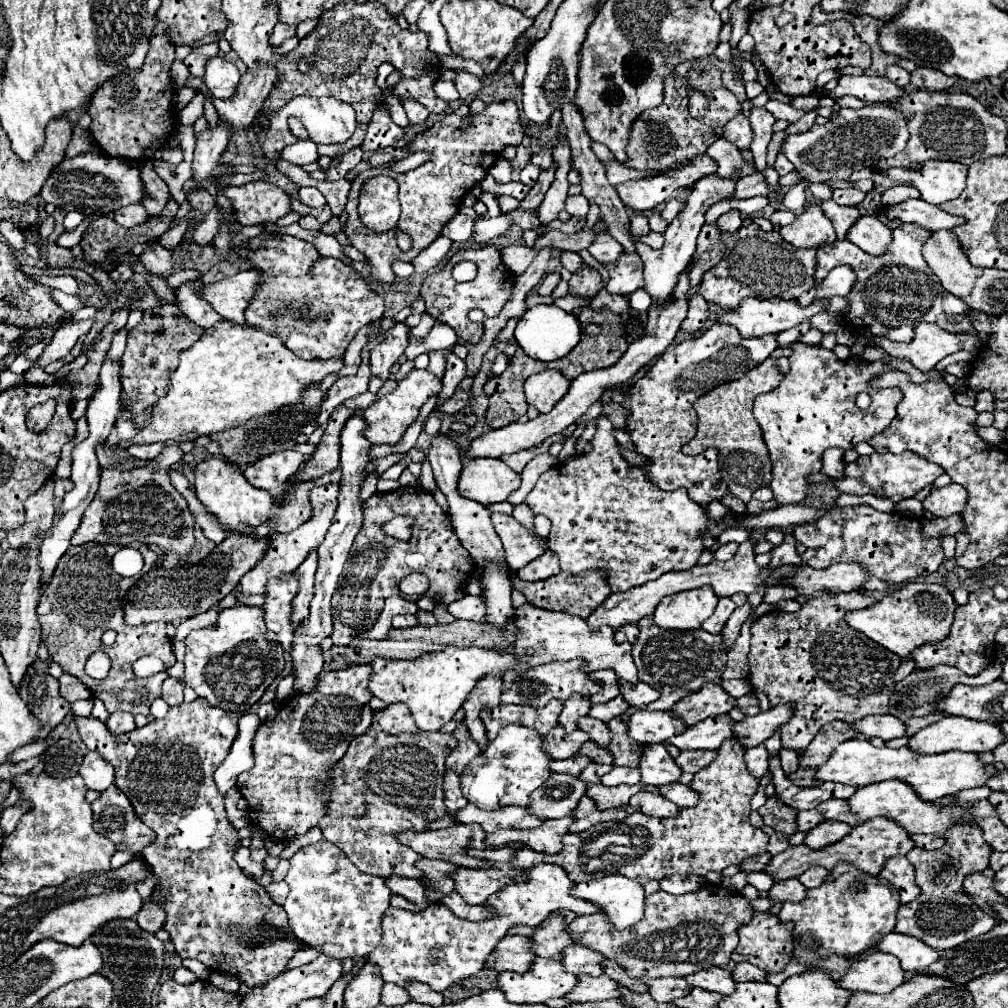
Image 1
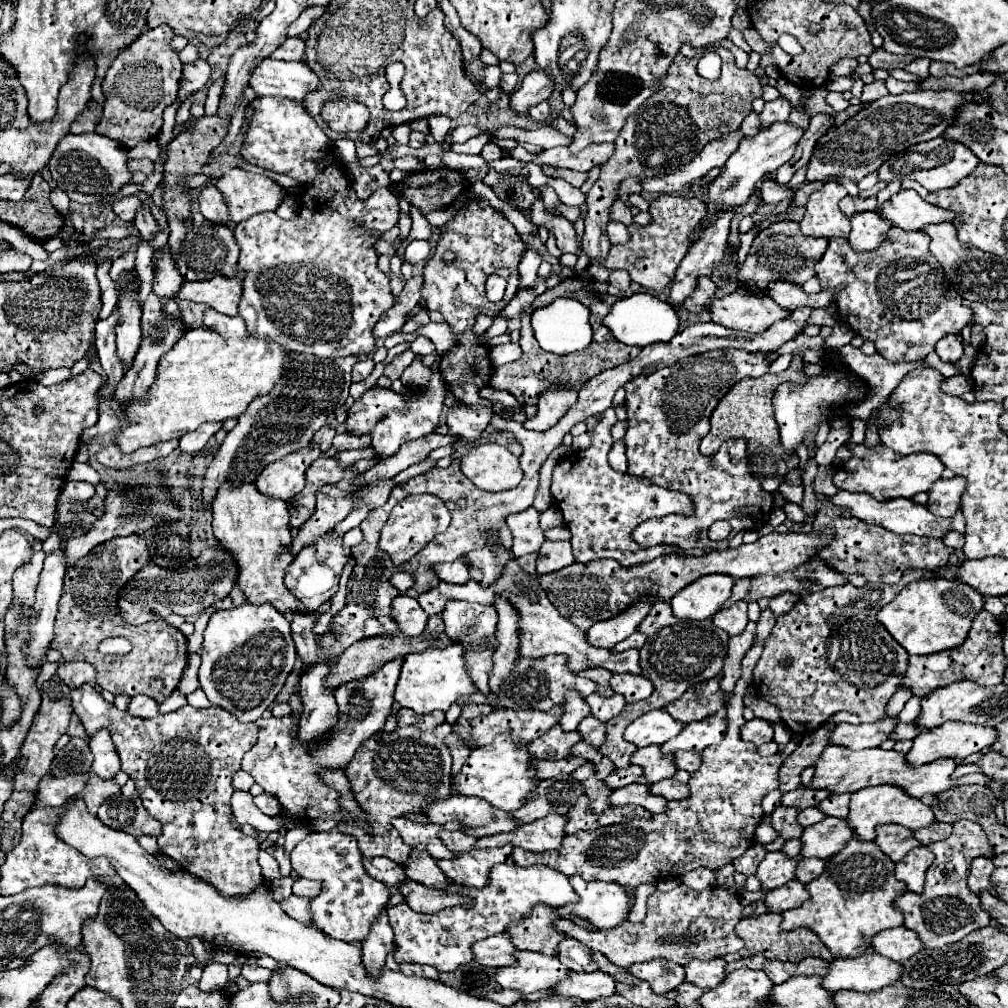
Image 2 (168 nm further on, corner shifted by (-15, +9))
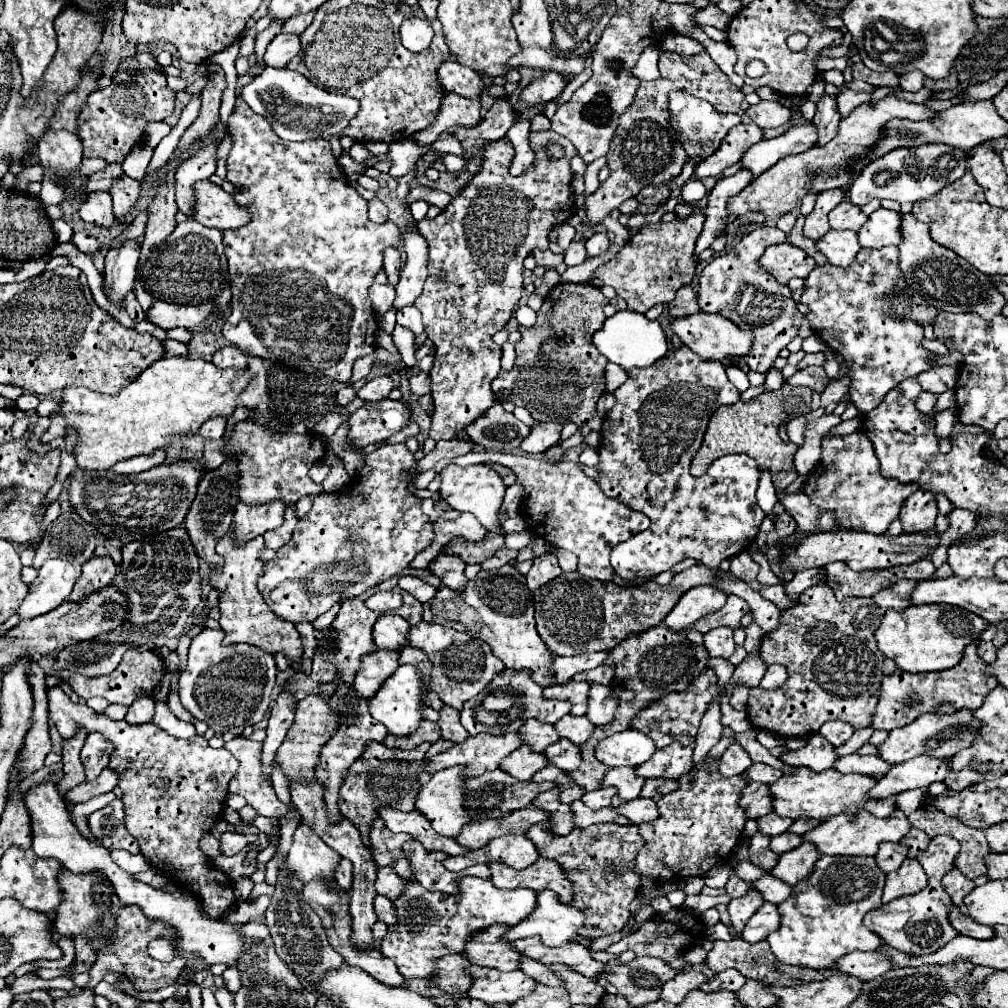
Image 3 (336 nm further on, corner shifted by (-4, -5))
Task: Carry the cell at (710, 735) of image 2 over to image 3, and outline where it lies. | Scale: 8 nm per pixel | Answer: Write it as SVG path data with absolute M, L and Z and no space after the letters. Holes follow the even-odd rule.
M670 743L636 767L636 775L644 779L674 779L678 781L692 769L692 747L682 747L680 743Z

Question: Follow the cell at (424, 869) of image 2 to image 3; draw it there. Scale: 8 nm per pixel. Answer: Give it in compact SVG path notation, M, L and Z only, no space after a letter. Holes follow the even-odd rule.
M382 867L378 869L376 873L376 883L374 883L374 889L378 895L384 895L388 899L396 899L396 895L400 895L400 891L404 889L404 879L400 879L394 871L388 871L388 867Z

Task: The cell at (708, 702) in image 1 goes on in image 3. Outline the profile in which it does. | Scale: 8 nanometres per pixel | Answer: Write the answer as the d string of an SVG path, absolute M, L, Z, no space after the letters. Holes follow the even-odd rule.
M707 668L704 671L704 677L703 673L696 677L690 682L690 687L686 691L664 695L664 697L652 701L646 709L638 711L632 717L630 727L640 731L640 733L646 733L654 741L654 745L658 749L670 745L672 741L680 741L682 745L692 745L694 739L696 739L696 731L698 731L698 725L700 725L700 719L702 719L704 711L708 709L708 704L714 700L718 693L717 677L711 668Z

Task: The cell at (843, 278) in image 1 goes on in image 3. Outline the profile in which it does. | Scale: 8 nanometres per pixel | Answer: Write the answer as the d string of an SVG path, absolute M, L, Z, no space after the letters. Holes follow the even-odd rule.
M758 227L728 253L712 259L704 271L700 273L698 287L698 305L704 313L718 313L730 319L736 327L754 333L752 347L746 355L746 363L750 371L768 373L774 365L778 353L798 335L798 327L802 323L802 313L798 311L792 291L782 287L768 271L760 267L760 255L770 245L778 245L786 241L786 233L778 227Z

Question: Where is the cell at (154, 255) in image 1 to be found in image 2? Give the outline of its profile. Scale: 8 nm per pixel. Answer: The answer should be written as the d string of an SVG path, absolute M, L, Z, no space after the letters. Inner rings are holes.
M143 203L143 205L145 207L139 209L139 213L135 215L135 229L141 233L143 241L153 241L161 229L149 211L149 203Z

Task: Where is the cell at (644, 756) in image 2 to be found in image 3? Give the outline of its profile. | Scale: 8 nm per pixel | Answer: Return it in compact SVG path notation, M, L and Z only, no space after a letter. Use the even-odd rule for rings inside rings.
M618 767L608 769L602 777L602 787L616 787L620 799L632 801L640 795L644 785L644 779L634 775L634 767Z

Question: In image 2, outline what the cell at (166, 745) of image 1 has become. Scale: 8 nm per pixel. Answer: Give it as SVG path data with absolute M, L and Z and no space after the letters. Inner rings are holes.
M91 685L73 689L71 701L73 711L79 715L89 735L95 735L99 729L107 729L111 733L117 753L121 757L121 769L135 781L145 809L163 825L163 833L157 837L157 843L165 855L177 861L185 871L211 883L223 897L249 895L265 883L257 865L259 841L253 835L245 835L241 831L231 811L231 781L233 775L241 769L243 755L257 741L259 729L255 723L241 723L233 713L217 705L211 705L207 709L185 705L167 715L139 719L129 715L127 711L119 711L113 703L107 703L101 693L95 691L95 687Z

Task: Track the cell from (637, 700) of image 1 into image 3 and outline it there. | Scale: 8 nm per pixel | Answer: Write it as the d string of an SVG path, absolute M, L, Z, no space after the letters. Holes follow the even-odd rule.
M590 685L588 693L588 711L586 717L594 725L604 725L612 721L612 715L616 711L616 697L612 695L610 687Z

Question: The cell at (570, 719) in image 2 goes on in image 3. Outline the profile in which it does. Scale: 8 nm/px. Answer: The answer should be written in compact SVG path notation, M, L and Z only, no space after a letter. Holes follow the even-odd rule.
M528 719L520 729L518 735L524 745L528 745L532 751L542 753L548 745L556 743L560 737L556 735L556 729L548 723L536 723L534 719Z

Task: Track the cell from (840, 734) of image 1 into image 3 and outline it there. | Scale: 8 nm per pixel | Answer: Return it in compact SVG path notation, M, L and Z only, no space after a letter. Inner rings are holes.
M750 781L740 793L740 807L746 811L746 819L756 819L772 811L768 799L768 785Z

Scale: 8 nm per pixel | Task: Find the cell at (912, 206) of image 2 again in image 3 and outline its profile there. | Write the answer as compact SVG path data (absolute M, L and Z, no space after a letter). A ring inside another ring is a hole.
M878 209L858 231L862 249L880 249L886 245L900 245L900 213Z

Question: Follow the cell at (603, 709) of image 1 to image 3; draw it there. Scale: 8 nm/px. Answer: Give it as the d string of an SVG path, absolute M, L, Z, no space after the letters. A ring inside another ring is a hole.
M564 715L560 721L556 721L554 729L560 735L560 739L568 739L574 745L582 745L594 733L594 727L592 723L588 723L586 717L572 715Z

